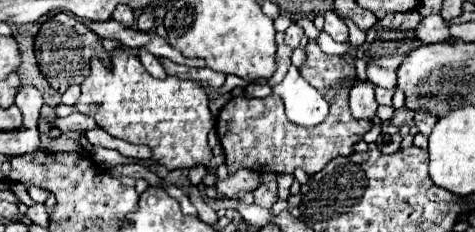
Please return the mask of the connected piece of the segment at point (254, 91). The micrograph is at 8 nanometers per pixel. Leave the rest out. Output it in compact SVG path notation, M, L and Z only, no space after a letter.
M250 83L244 93L246 97L268 97L272 93L272 87L268 83Z

